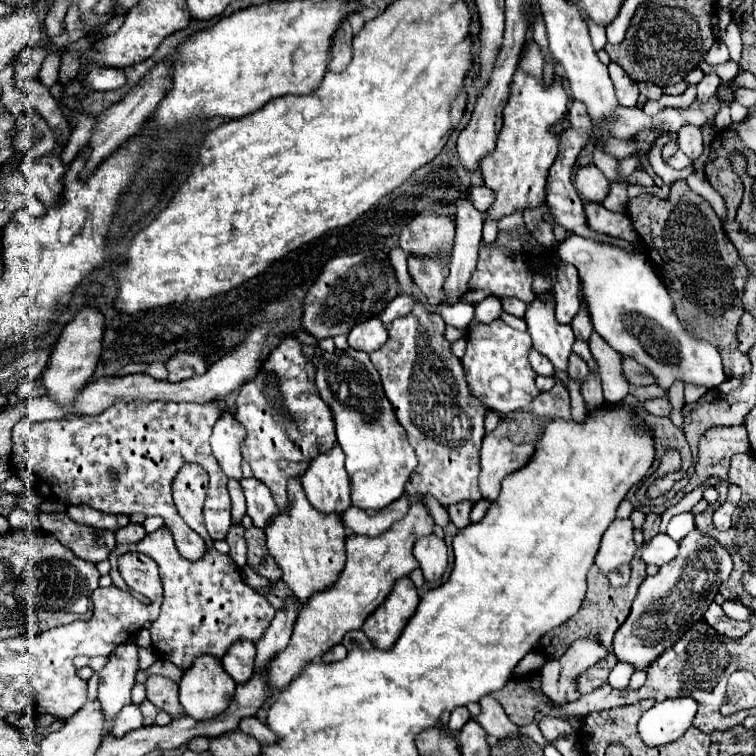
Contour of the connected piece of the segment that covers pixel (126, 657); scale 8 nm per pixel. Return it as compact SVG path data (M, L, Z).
M129 640L125 644L119 644L115 652L109 654L109 662L99 672L99 696L105 710L105 730L103 736L107 736L109 720L131 702L131 688L135 684L135 674L139 670L139 658L137 658L137 642Z

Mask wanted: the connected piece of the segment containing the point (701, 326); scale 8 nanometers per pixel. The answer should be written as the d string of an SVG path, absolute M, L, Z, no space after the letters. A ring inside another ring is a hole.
M675 180L669 200L641 194L629 200L627 214L641 236L649 262L665 282L683 326L719 350L727 378L747 374L751 366L749 358L737 350L737 326L745 312L741 298L749 270L725 236L711 204L695 194L685 180Z

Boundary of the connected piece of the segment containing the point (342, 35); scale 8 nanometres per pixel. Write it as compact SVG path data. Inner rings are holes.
M345 20L339 28L339 32L335 34L333 46L331 46L331 62L329 62L329 70L331 72L343 72L347 68L347 64L351 62L351 42L353 42L353 32L349 22Z

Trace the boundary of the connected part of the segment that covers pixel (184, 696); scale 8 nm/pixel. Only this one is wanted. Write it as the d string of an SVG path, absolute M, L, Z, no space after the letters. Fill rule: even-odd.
M203 654L195 658L191 668L187 668L183 672L183 678L179 680L179 702L183 704L185 714L195 720L211 720L219 716L229 706L233 694L235 694L235 682L223 670L221 660L211 654Z

